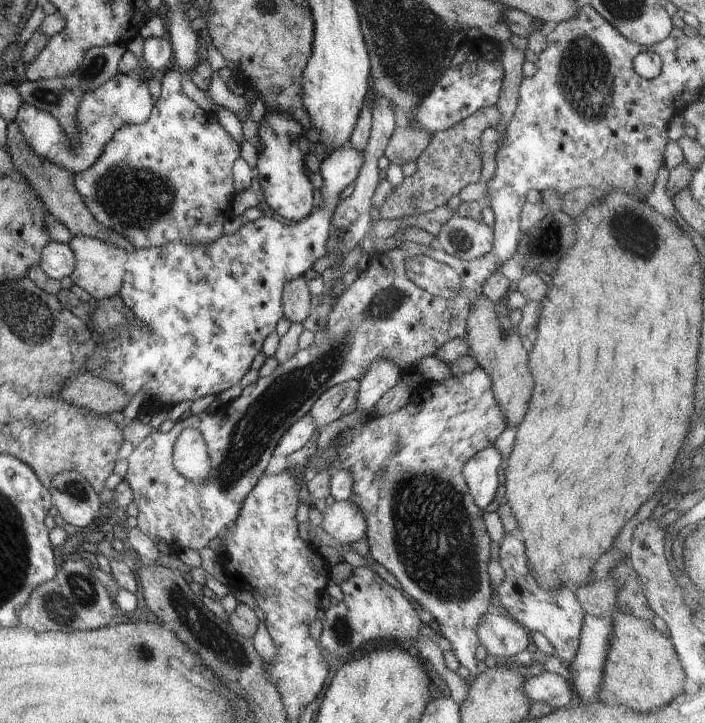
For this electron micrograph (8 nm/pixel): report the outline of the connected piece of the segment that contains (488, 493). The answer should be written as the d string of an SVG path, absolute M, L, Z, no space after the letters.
M493 445L476 452L462 468L468 491L480 509L487 509L495 502L500 486L498 470L502 464L502 454Z

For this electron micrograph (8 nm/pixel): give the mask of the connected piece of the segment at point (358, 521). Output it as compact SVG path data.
M349 499L332 502L322 510L322 523L319 525L336 540L338 545L354 544L367 536L365 517L358 506Z

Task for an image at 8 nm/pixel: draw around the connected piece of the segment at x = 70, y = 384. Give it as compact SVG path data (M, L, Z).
M79 373L65 379L61 385L61 400L97 415L119 417L130 402L130 397L112 382L104 381L91 373Z

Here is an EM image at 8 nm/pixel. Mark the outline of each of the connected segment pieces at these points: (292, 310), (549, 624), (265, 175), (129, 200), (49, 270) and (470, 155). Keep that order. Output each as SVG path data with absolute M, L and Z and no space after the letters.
M303 276L290 280L283 288L281 308L283 316L291 322L302 323L311 315L311 294Z
M508 533L500 542L500 559L502 568L506 572L506 578L497 590L499 606L506 611L510 619L518 622L531 634L542 633L554 647L555 655L572 662L579 650L581 629L586 615L577 596L568 588L563 589L561 593L556 590L542 589L537 581L534 581L533 574L530 573L524 544Z
M266 112L259 123L259 137L262 148L259 151L258 176L264 192L264 202L273 211L290 220L300 222L314 212L313 186L310 176L304 172L304 156L316 150L304 136L306 130L300 123L285 113Z
M170 71L160 77L162 95L154 104L148 120L119 129L103 154L92 167L73 176L73 184L84 205L98 222L122 234L134 247L151 248L182 240L185 243L205 244L223 234L224 223L233 216L233 165L240 157L241 144L181 91L182 76Z
M50 241L42 250L39 266L46 276L61 281L75 268L73 251L65 243Z
M483 107L455 126L432 134L428 147L415 161L418 170L412 176L406 176L402 185L393 188L380 208L381 218L400 219L432 211L451 197L460 195L466 186L478 183L483 167L481 135L487 128L496 126L497 120L498 114L493 107Z

